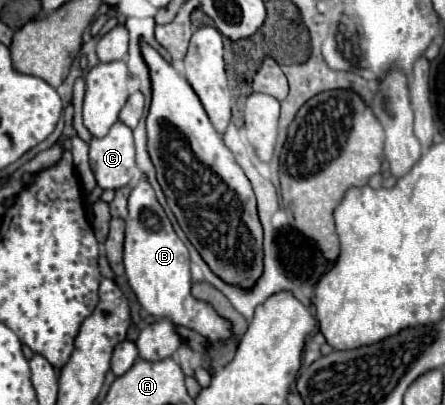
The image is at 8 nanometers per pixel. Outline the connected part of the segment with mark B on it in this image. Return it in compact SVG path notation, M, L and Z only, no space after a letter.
M146 174L132 188L128 198L124 239L124 268L128 283L132 286L140 306L156 320L168 318L180 326L188 326L202 334L206 340L226 340L230 336L228 322L216 316L214 308L196 300L190 294L190 254L186 244L176 236L164 208L160 206L154 188Z

